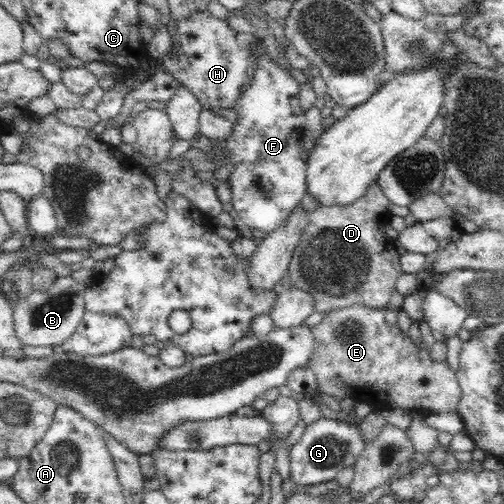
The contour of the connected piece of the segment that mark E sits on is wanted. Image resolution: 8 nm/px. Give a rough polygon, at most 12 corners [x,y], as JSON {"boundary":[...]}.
{"boundary":[[383,308],[326,312],[317,391],[375,411],[456,412],[447,363]]}

